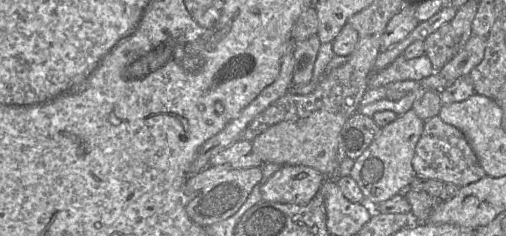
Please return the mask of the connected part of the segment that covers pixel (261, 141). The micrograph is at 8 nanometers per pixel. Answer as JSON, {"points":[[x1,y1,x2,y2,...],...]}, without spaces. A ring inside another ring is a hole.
{"points":[[317,110,305,118,296,121,282,121,259,134,253,141,253,150,263,163,276,163,279,165,304,165,317,169,325,179,337,179,338,168,341,163,340,134,348,117,342,113]]}

